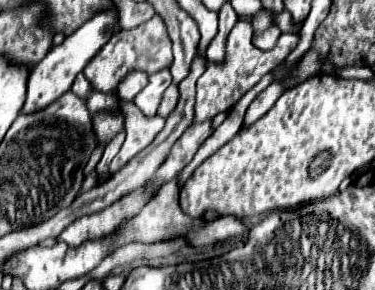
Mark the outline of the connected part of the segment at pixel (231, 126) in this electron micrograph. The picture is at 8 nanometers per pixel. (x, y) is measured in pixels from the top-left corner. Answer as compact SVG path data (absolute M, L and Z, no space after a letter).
M264 75L232 109L230 109L230 113L226 115L226 119L224 119L224 123L210 135L210 139L198 149L198 153L194 155L194 159L192 159L192 163L187 165L181 172L180 179L178 181L178 187L181 191L184 183L191 177L192 173L195 169L208 157L208 155L212 155L218 147L222 147L226 141L230 141L236 133L238 133L238 129L242 127L242 121L244 121L244 113L246 113L246 109L248 109L248 105L252 103L252 99L260 93L260 91L264 91L266 87L270 85L270 75Z

